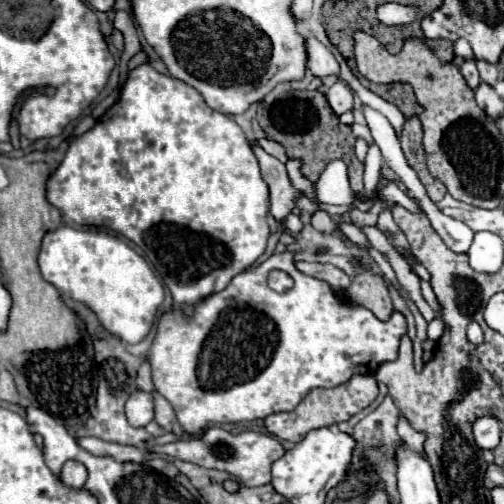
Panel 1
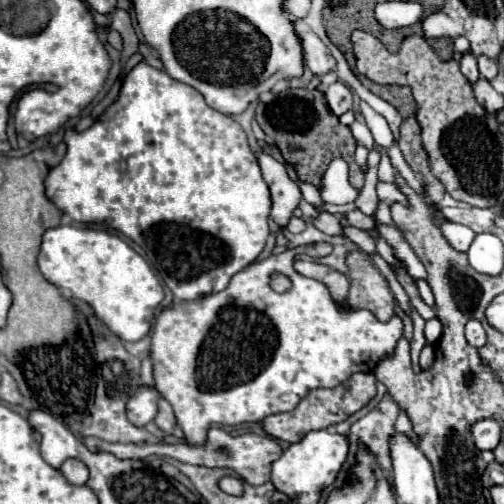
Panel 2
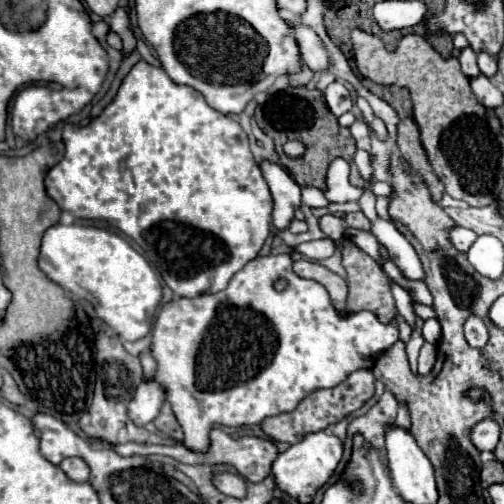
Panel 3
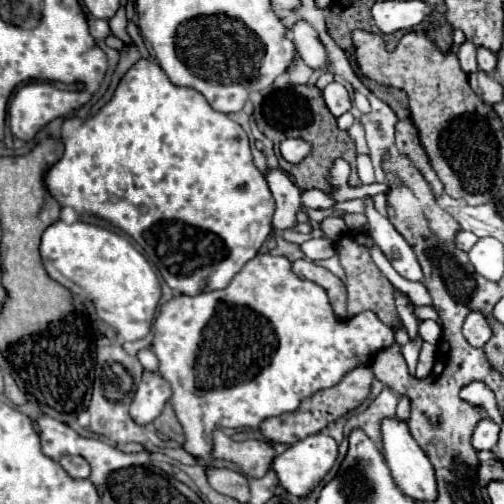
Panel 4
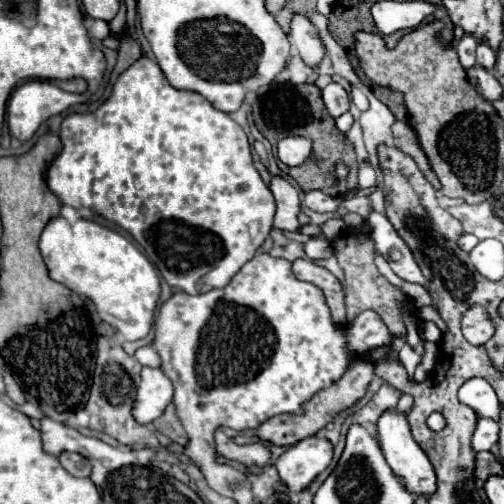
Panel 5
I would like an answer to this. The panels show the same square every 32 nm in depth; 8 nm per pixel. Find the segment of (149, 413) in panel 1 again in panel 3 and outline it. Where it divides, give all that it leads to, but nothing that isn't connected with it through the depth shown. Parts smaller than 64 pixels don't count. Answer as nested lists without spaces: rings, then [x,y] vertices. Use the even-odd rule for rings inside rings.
[[[156,378],[142,380],[136,388],[134,398],[128,404],[128,416],[136,426],[146,426],[152,422],[166,400],[166,390],[156,382]]]

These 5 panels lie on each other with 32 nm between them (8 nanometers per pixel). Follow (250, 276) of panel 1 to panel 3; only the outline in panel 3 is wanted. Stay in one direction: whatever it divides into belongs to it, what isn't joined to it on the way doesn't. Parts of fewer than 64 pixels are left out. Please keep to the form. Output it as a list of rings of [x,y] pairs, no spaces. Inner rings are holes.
[[[278,254],[278,256],[256,256],[254,260],[250,260],[228,284],[226,290],[220,292],[206,292],[200,294],[196,298],[176,298],[168,304],[162,306],[156,322],[154,322],[154,330],[152,330],[152,354],[158,362],[158,370],[156,370],[156,380],[160,380],[160,384],[164,384],[164,388],[168,390],[168,402],[172,404],[172,410],[176,412],[176,418],[184,430],[184,446],[192,452],[208,452],[210,446],[210,430],[218,424],[222,426],[254,426],[260,424],[264,418],[268,416],[278,416],[284,412],[292,412],[302,398],[306,398],[308,394],[312,394],[314,390],[320,388],[334,388],[336,384],[340,384],[350,372],[354,372],[356,368],[372,368],[374,366],[374,358],[384,352],[386,348],[390,348],[396,340],[398,340],[398,322],[394,320],[392,324],[382,324],[372,312],[356,312],[356,314],[344,314],[340,316],[330,302],[330,296],[326,292],[326,288],[322,284],[316,284],[314,280],[306,280],[300,278],[292,272],[292,258],[288,254]],[[278,280],[286,282],[284,290],[276,290],[274,284]]]

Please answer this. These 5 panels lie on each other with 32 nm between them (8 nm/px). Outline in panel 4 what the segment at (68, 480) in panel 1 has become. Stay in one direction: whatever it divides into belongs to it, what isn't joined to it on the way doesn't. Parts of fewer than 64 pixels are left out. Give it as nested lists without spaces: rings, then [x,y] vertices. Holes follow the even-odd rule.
[[[62,456],[60,464],[72,478],[88,478],[90,476],[90,464],[82,456]]]

